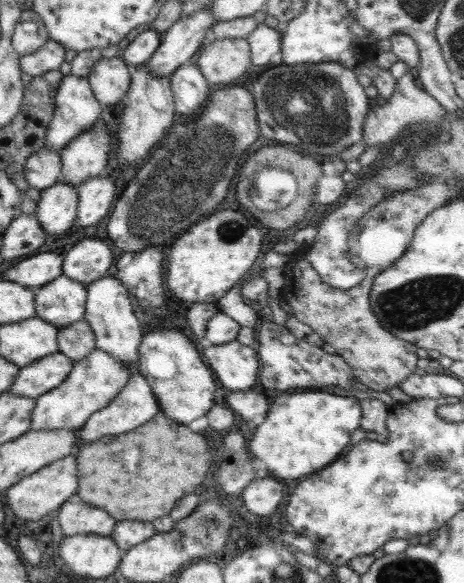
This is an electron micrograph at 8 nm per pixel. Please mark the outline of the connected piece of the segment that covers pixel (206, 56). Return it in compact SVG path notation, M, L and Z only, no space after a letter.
M244 38L212 39L199 54L197 66L212 87L235 84L252 64L250 46Z

